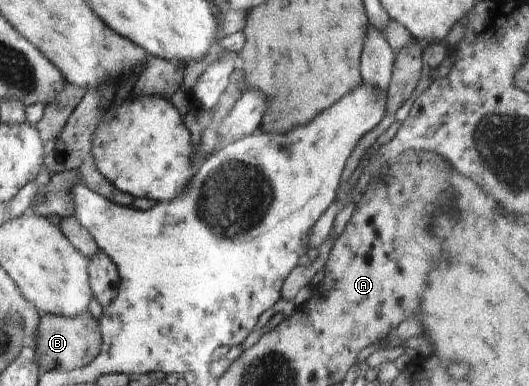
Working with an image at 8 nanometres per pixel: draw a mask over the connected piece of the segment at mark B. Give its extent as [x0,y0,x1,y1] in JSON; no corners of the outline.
[24,310,102,370]

